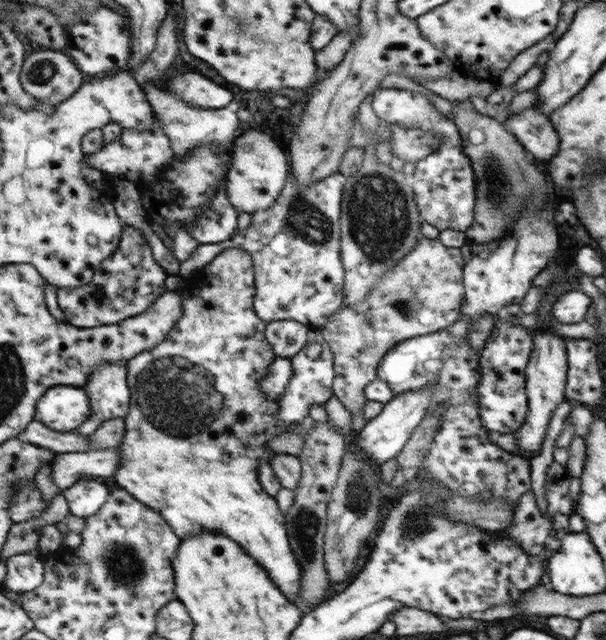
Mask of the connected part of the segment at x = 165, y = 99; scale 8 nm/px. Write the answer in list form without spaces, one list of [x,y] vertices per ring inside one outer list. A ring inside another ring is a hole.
[[[146,83],[143,89],[146,91],[149,101],[153,104],[158,118],[164,123],[166,132],[171,136],[177,158],[183,158],[183,156],[191,154],[195,148],[200,148],[207,142],[229,144],[235,138],[235,132],[241,130],[245,123],[239,116],[239,111],[244,108],[240,101],[234,101],[231,107],[224,107],[213,113],[211,110],[194,108],[187,102],[176,98],[176,95],[171,92],[167,95],[166,91],[157,84]]]

